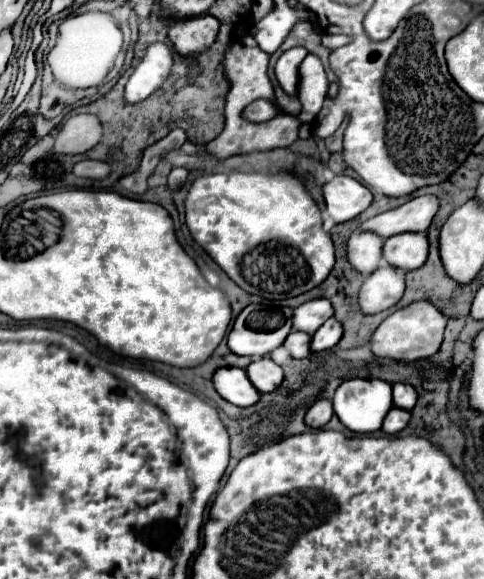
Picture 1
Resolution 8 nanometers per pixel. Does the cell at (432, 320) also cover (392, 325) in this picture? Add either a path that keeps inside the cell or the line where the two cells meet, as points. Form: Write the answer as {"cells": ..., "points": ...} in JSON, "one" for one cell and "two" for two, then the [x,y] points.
{"cells":"one","points":[[413,326]]}

